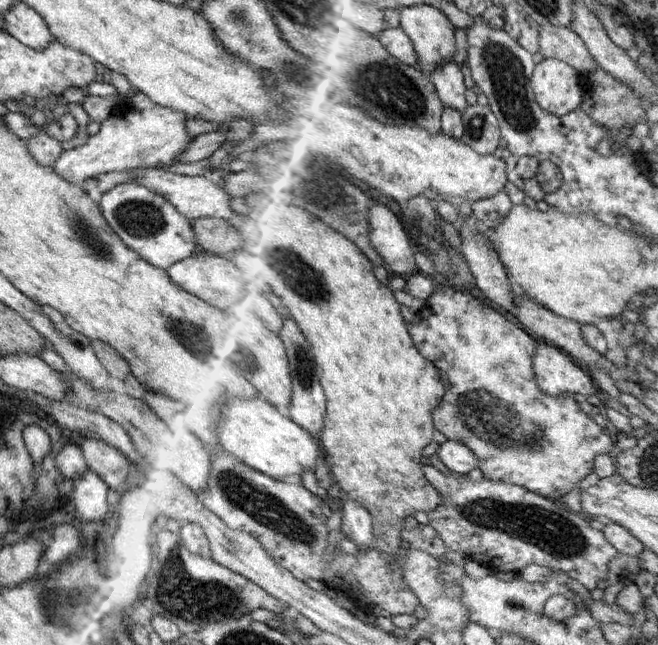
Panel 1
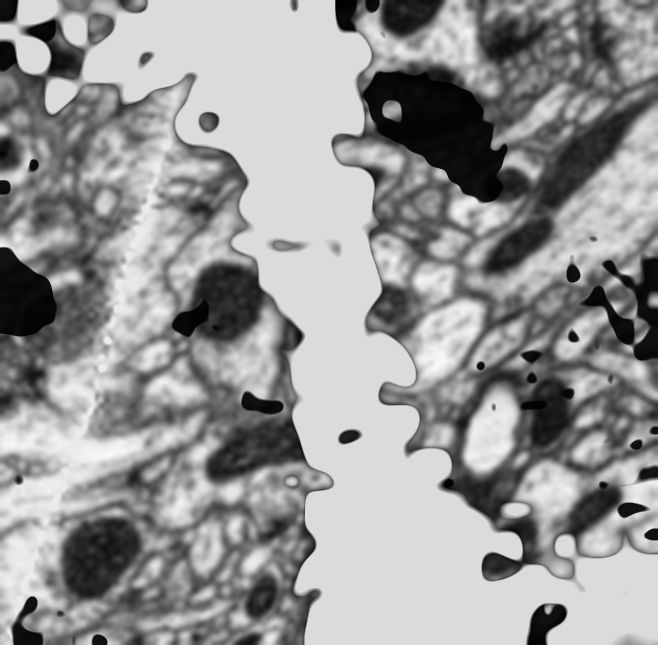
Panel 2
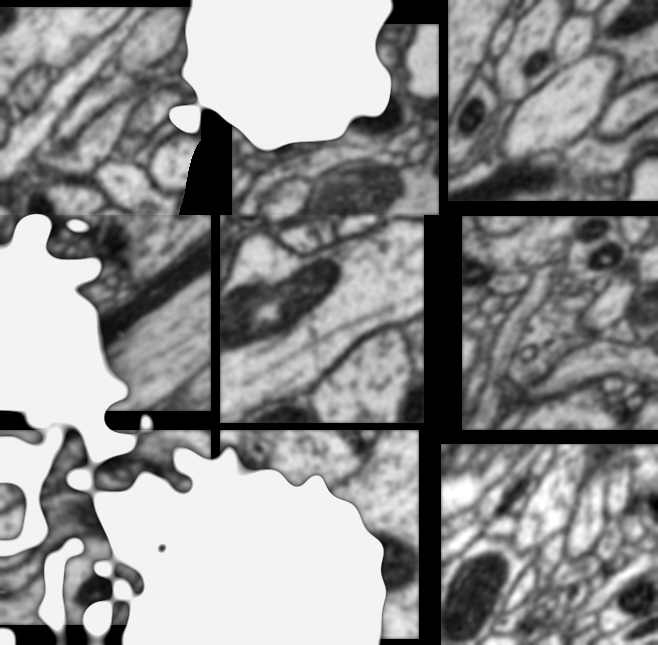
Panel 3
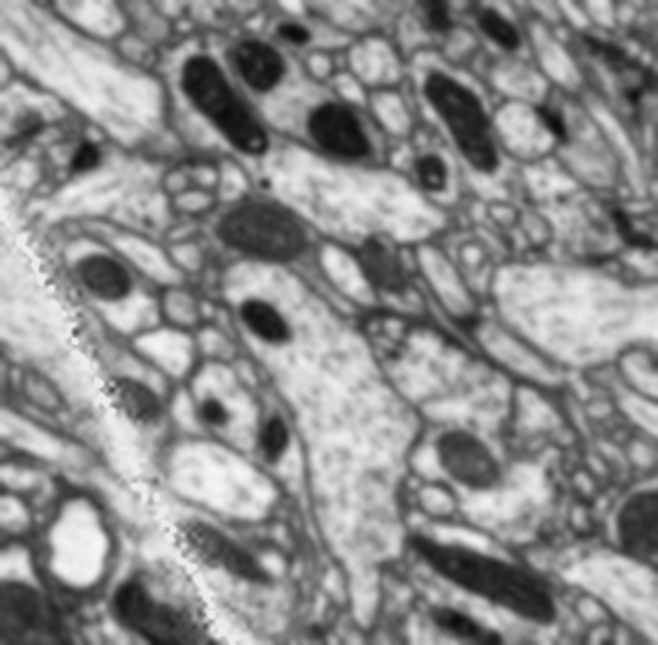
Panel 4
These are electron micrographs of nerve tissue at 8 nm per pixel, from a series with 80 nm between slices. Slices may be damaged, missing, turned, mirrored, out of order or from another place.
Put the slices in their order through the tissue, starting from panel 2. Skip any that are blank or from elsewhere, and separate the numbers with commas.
2, 3, 4, 1

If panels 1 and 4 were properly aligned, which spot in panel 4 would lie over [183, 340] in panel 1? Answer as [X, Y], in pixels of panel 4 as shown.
[134, 408]

